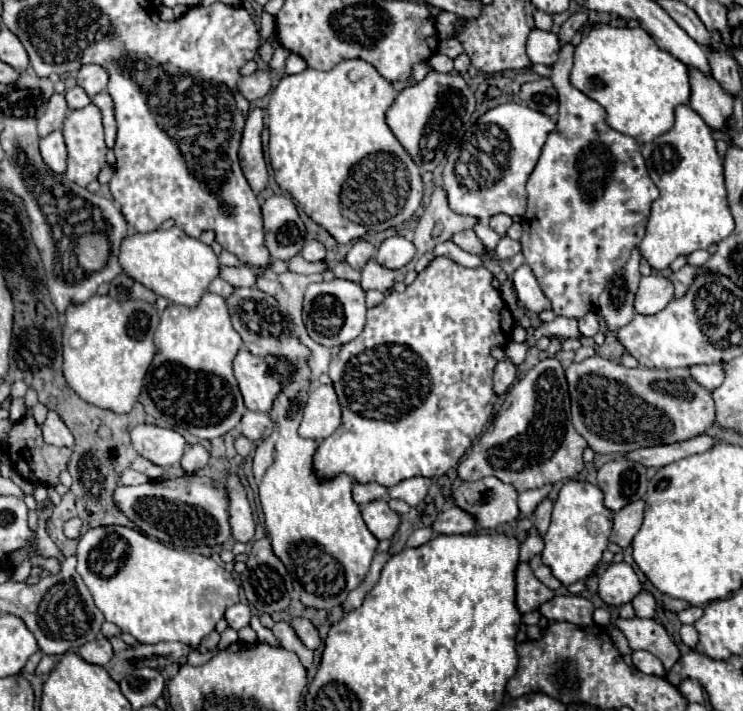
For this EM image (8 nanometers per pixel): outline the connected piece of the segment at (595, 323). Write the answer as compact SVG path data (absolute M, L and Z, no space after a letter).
M595 312L579 318L579 332L581 336L595 336L599 330L599 318Z

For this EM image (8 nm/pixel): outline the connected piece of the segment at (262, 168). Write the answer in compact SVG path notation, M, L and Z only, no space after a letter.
M251 108L243 128L241 148L239 148L241 170L255 194L259 194L267 186L267 164L265 164L265 156L261 148L263 114L265 112L261 108Z

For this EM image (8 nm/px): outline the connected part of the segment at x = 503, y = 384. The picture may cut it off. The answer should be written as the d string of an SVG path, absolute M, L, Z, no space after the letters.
M499 362L497 364L495 376L493 376L493 392L497 396L501 396L501 394L505 394L509 390L509 386L515 380L515 372L517 372L517 366L511 364L511 362Z

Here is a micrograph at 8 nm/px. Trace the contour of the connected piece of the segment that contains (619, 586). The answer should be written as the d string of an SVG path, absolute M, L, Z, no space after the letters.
M627 562L609 564L609 568L599 576L599 596L609 606L621 606L633 600L641 590L637 574Z

